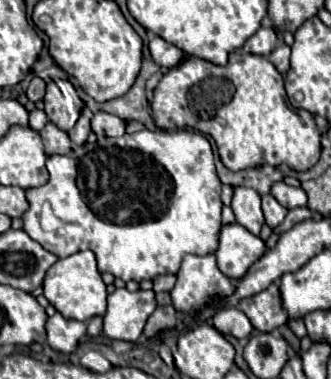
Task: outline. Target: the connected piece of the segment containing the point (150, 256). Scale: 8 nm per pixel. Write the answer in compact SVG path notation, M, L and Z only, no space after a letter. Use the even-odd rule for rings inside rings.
M142 130L124 134L118 140L108 140L100 146L82 144L74 148L72 156L50 156L46 160L50 180L44 186L26 190L30 208L24 212L24 232L40 242L48 252L50 248L60 256L74 254L78 250L92 250L98 260L100 272L110 272L116 278L128 280L154 280L160 274L176 274L184 254L206 256L216 252L220 228L222 228L222 200L220 180L216 176L212 146L200 132L190 130ZM50 202L52 210L60 220L66 222L56 232L44 232L40 228L42 204Z

